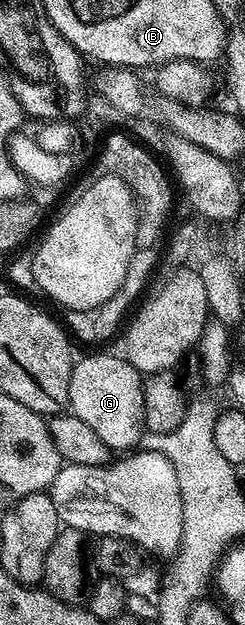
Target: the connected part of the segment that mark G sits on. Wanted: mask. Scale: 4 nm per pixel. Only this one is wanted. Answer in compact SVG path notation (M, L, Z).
M91 352L88 358L83 358L74 363L71 368L69 380L69 410L76 414L101 440L111 452L127 452L140 445L145 433L143 421L145 420L145 396L143 395L144 375L139 373L133 364L129 364L126 357L115 354L99 354L103 352Z

